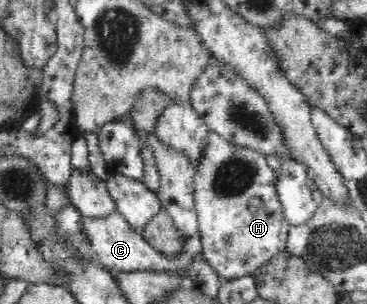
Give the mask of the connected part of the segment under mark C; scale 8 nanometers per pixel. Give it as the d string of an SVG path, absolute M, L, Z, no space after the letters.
M117 210L111 212L107 217L91 219L90 217L81 217L81 226L83 234L87 236L91 248L97 256L100 263L111 272L131 273L139 271L149 272L171 272L179 274L181 278L186 279L186 284L190 286L193 282L189 280L190 270L195 257L202 254L201 237L199 232L191 235L191 238L185 243L183 251L177 257L167 257L156 251L140 234L131 228L131 224Z

